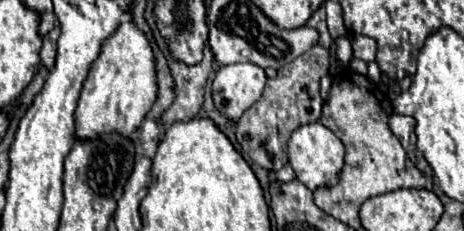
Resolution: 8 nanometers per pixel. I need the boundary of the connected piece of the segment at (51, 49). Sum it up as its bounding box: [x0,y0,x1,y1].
[39,28,59,70]

